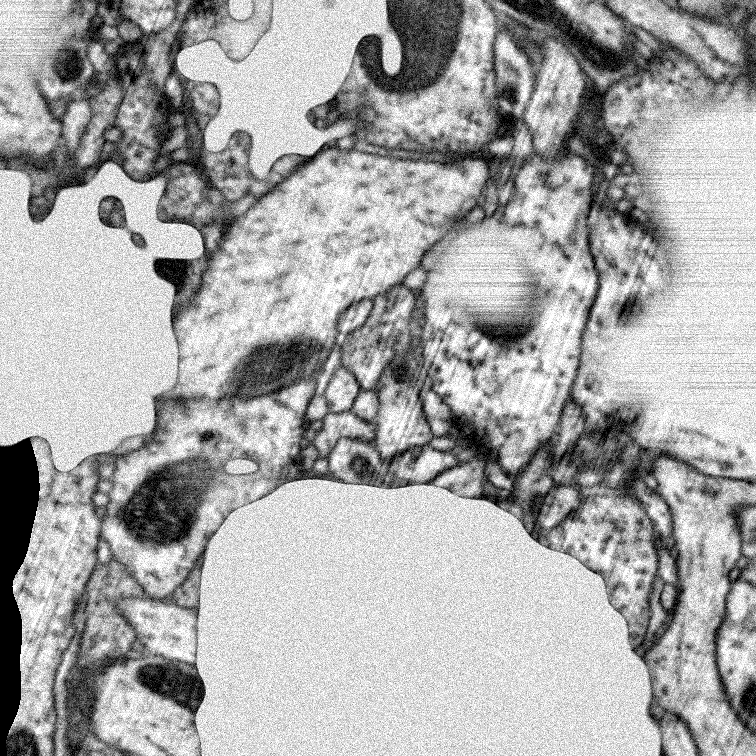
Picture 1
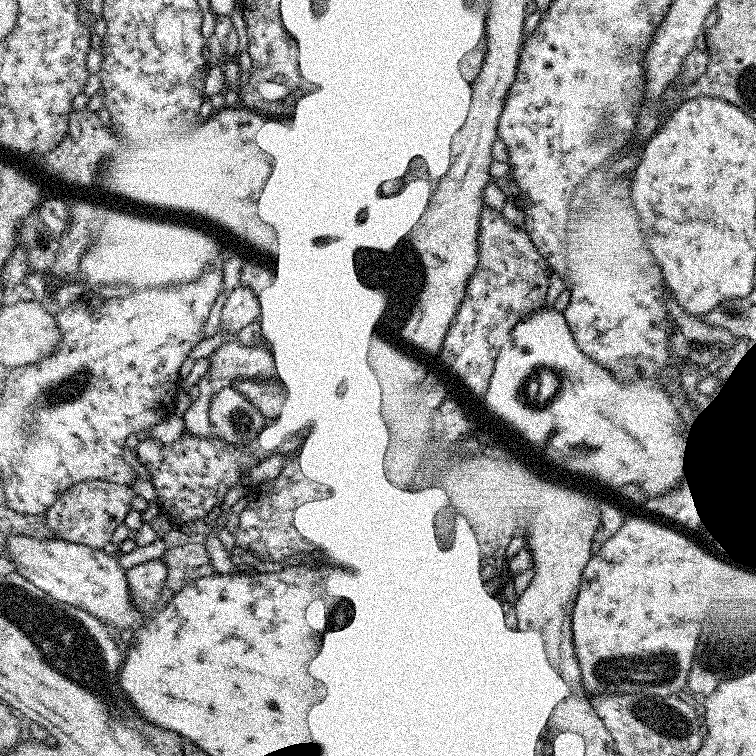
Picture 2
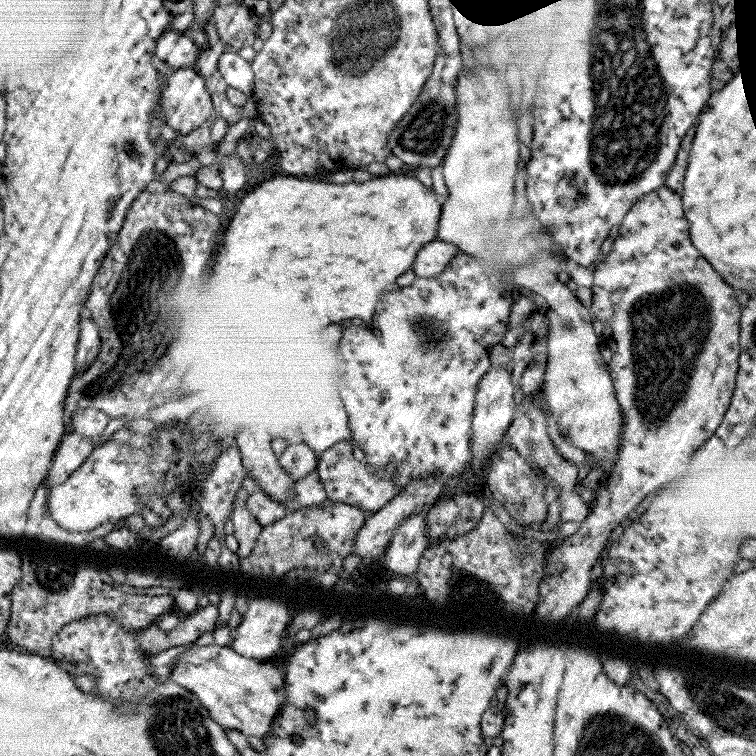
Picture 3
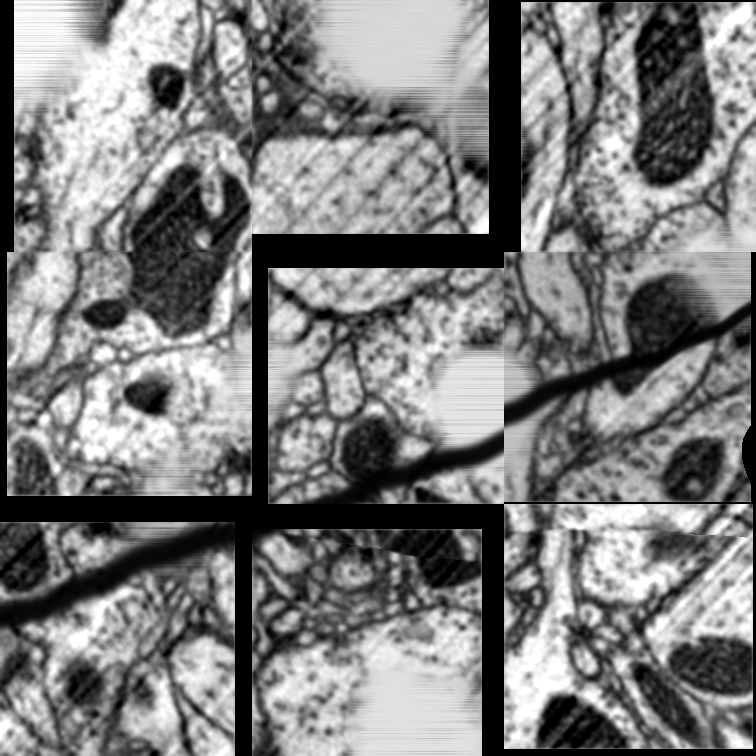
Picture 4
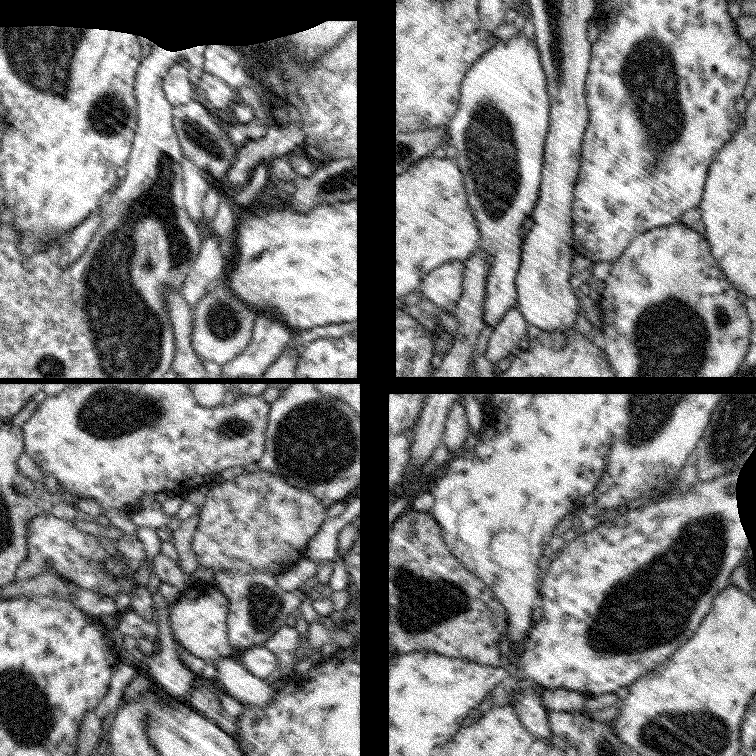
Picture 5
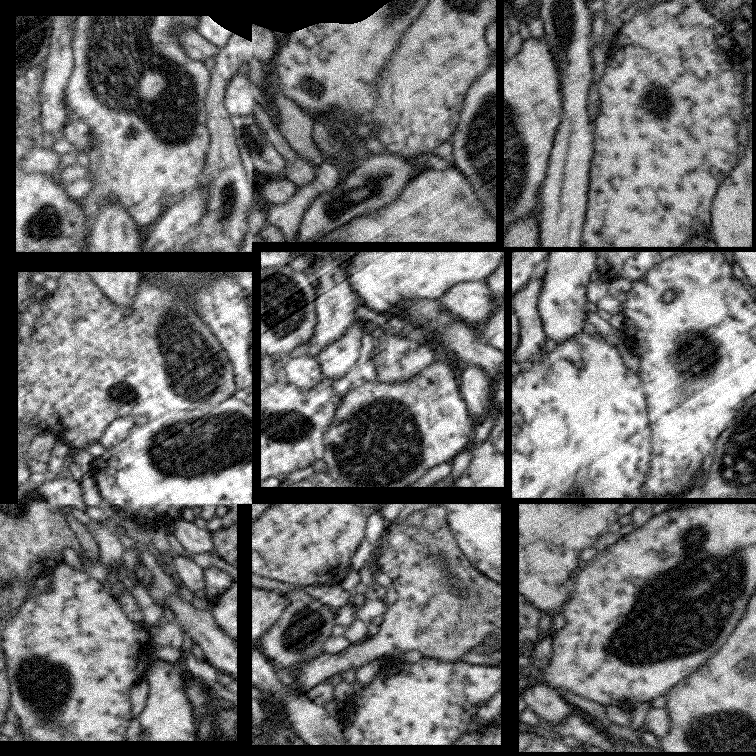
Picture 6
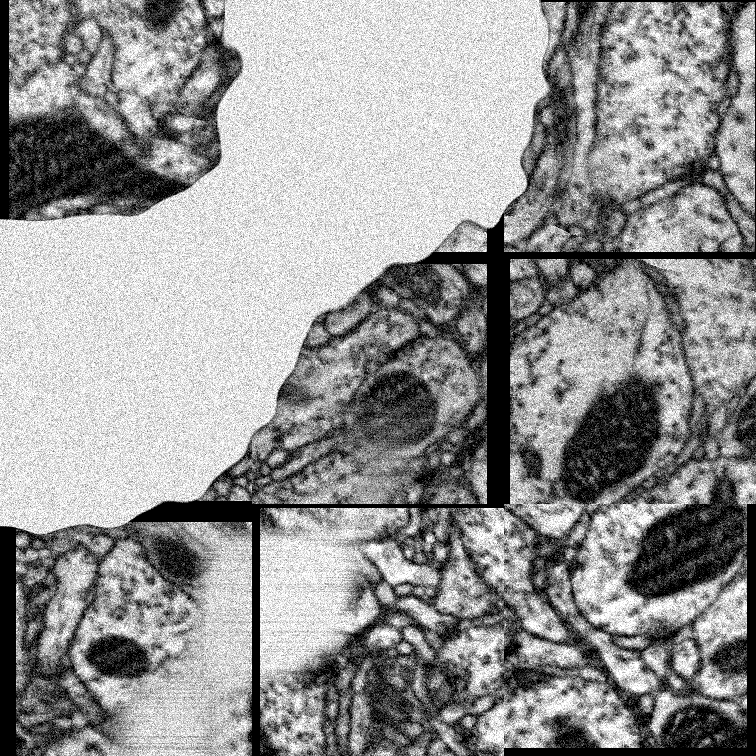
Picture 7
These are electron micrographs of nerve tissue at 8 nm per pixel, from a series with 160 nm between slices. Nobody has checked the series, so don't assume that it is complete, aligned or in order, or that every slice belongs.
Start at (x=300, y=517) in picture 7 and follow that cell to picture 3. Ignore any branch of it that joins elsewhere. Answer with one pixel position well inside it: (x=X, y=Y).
(x=293, y=542)

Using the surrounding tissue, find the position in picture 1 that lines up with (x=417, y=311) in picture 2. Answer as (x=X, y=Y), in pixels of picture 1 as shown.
(x=548, y=319)

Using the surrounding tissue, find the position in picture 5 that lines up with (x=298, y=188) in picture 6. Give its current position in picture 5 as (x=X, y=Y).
(x=259, y=193)

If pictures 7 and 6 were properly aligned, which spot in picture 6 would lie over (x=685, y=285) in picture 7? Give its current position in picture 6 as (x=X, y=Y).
(x=658, y=334)

